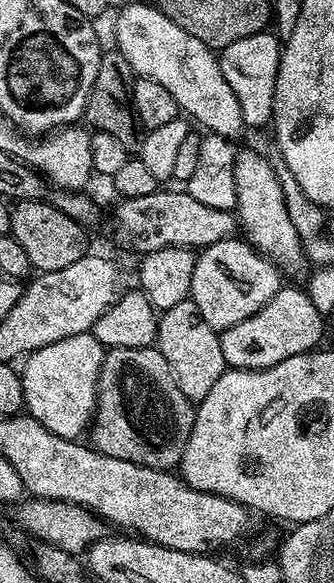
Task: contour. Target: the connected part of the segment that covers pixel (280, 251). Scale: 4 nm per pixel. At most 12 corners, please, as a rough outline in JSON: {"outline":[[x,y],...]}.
{"outline":[[240,149],[234,212],[285,274],[306,258],[269,158]]}

